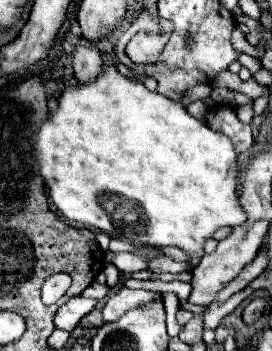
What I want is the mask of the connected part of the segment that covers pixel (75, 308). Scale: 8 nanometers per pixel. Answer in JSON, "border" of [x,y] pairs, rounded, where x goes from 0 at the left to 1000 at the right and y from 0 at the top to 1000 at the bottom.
{"border":[[[298,843],[261,849],[261,855],[254,855],[246,866],[232,866],[232,872],[217,877],[217,889],[202,895],[202,906],[195,906],[202,934],[239,940],[239,946],[261,946],[261,940],[283,929],[283,917],[290,917],[313,895],[327,895],[327,889],[342,883],[349,866],[357,866],[357,855],[342,855],[342,849],[298,849]]]}

